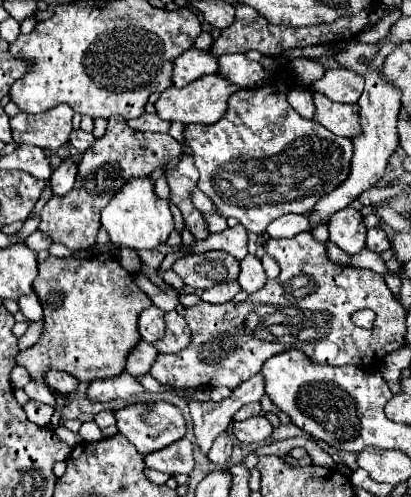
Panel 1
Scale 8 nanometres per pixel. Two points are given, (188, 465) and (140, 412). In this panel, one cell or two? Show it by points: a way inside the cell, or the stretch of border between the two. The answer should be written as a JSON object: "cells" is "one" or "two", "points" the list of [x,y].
{"cells":"two","points":[[144,456],[149,455],[151,452],[159,451],[164,447],[169,447],[172,443],[178,442],[186,436]]}

